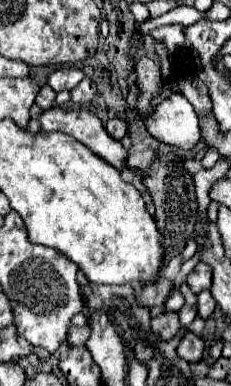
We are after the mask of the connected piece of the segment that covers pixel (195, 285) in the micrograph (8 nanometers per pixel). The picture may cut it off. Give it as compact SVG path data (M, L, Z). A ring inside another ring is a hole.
M197 263L197 267L189 273L187 285L193 293L199 293L203 289L211 287L211 267L207 263Z

